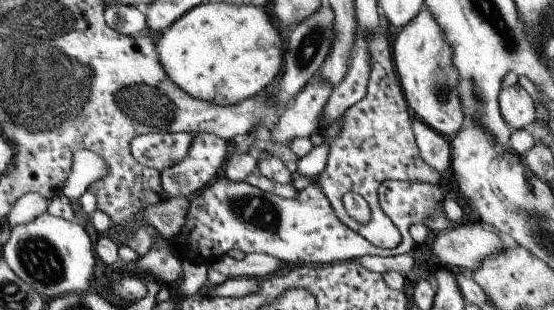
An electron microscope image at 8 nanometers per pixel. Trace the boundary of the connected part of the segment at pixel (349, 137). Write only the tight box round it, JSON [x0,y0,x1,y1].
[314,31,442,249]

